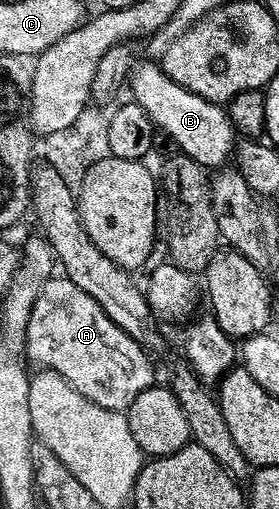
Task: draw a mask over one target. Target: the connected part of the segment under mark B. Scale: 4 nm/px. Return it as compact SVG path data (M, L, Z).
M136 63L129 73L129 85L135 95L132 96L134 103L139 104L145 114L149 114L158 131L173 138L176 149L182 155L193 158L208 170L226 165L237 140L226 111L220 105L212 104L210 100L177 86L177 82L163 73L158 63L147 63L151 64Z

